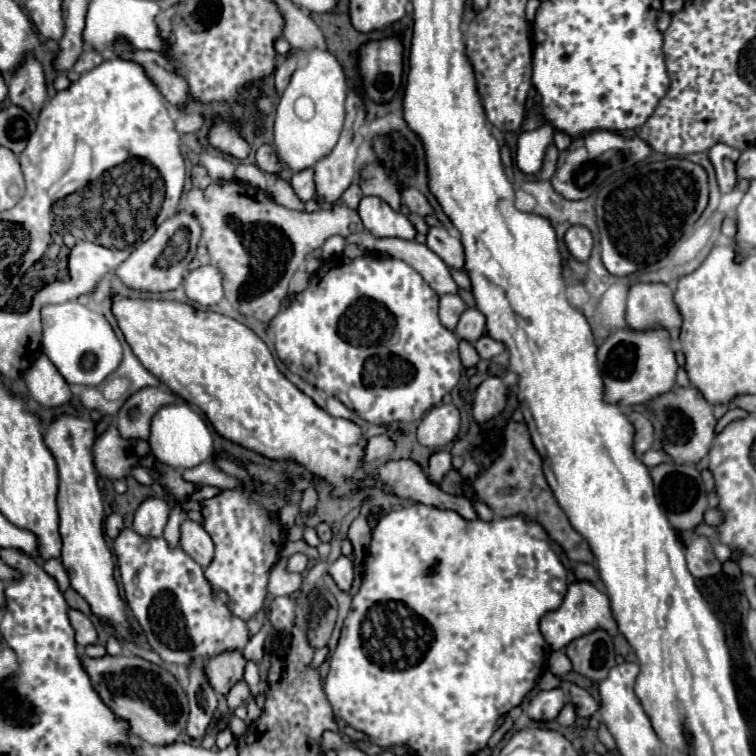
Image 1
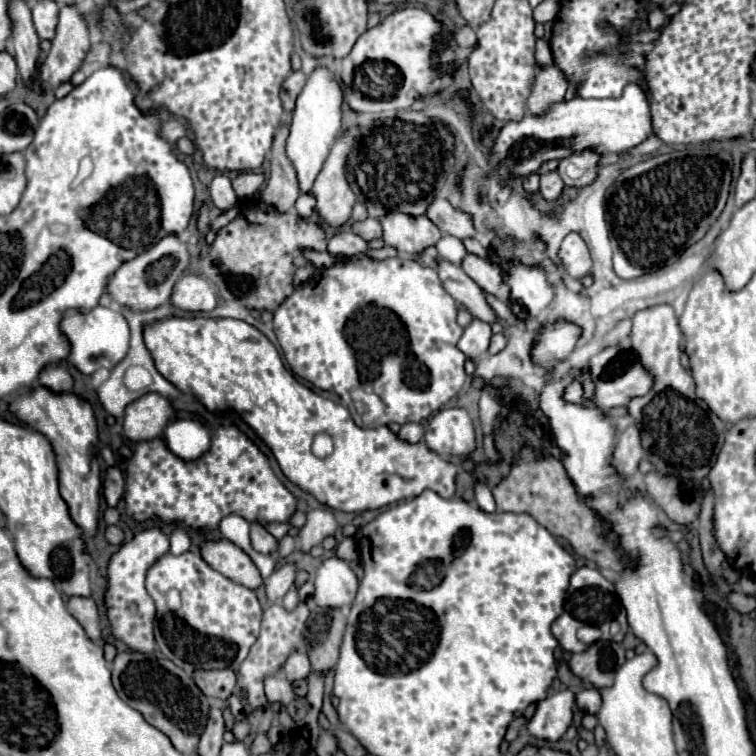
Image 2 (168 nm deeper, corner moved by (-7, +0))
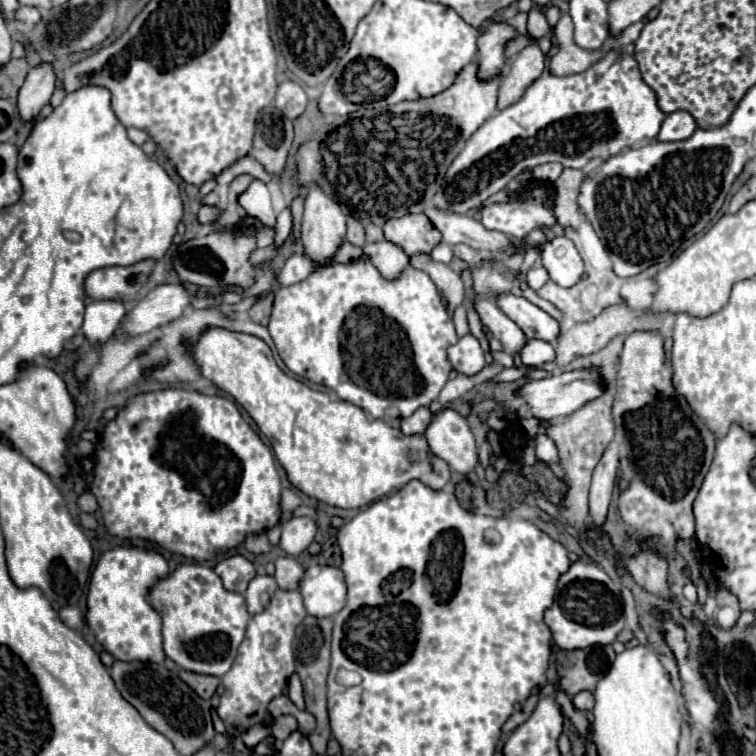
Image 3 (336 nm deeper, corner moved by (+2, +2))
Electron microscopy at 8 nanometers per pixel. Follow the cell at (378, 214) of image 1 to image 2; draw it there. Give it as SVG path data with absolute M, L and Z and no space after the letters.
M386 213L380 219L384 229L384 243L396 247L400 253L418 253L442 237L440 229L426 217L410 217L406 213Z

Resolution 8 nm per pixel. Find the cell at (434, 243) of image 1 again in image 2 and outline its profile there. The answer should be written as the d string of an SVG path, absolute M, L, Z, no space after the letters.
M466 253L466 257L464 257L464 261L462 261L460 267L484 291L496 295L502 301L508 301L508 295L510 295L508 285L502 281L500 271L488 259L482 259L482 257L474 255L474 253Z

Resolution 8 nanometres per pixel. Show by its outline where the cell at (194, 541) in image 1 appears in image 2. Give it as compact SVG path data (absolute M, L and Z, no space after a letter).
M228 539L204 541L200 547L200 555L212 569L248 589L256 589L262 585L262 577L252 559Z

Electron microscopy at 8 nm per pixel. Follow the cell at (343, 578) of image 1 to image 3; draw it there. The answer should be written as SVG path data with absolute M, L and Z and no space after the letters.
M313 565L305 571L299 585L303 603L313 617L333 617L345 605L345 577L343 571L329 565Z

